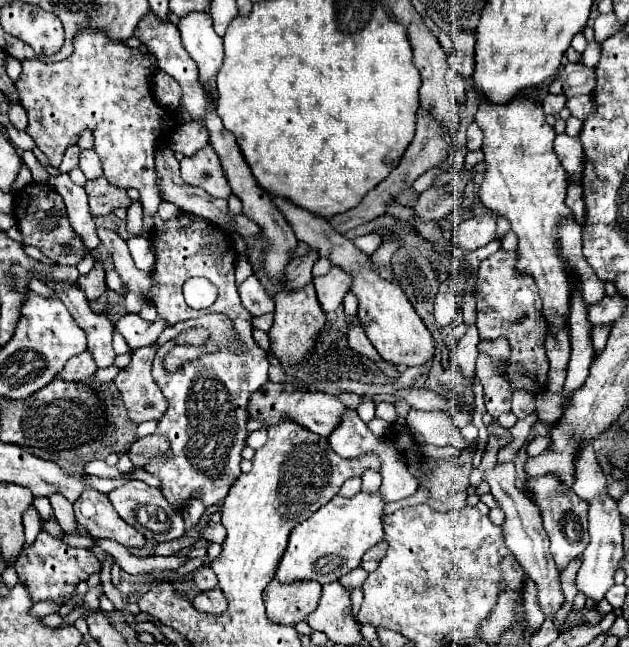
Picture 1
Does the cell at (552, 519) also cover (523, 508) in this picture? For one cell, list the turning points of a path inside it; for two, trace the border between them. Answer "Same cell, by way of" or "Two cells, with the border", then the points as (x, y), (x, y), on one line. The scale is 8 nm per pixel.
Two cells, with the border (525, 490), (530, 495), (531, 500), (538, 505), (542, 516), (543, 528), (550, 542), (549, 550), (552, 561), (555, 561), (556, 569), (560, 573)

